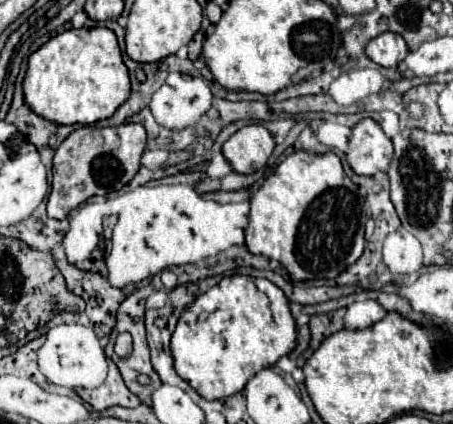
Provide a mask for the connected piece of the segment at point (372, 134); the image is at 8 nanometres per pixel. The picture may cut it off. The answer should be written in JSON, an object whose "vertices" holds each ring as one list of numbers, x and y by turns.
{"vertices":[[364,118,352,128,346,160,358,176,374,176,388,170,392,154,392,140,372,118]]}

